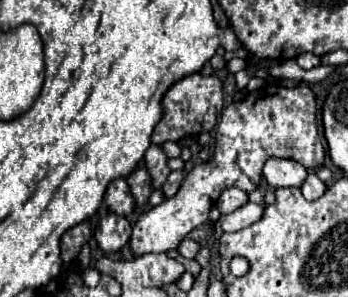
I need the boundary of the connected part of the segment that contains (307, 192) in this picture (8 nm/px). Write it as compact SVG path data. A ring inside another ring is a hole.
M310 171L308 177L306 177L306 181L304 181L304 185L302 185L300 189L302 189L302 195L304 195L308 201L312 201L312 199L318 199L318 197L324 195L326 183L322 183L322 181L316 177L316 173Z

